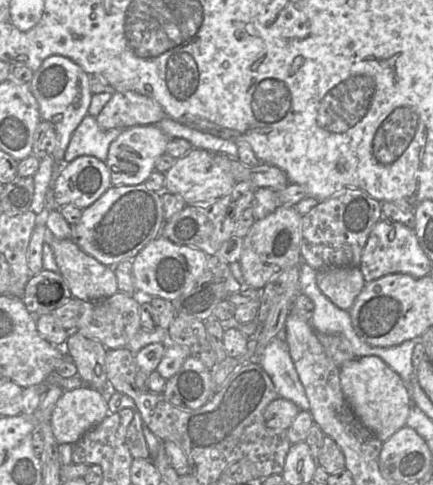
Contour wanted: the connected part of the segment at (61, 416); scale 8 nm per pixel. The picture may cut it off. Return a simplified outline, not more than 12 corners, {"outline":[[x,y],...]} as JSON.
{"outline":[[64,391],[49,421],[59,445],[74,444],[109,414],[104,391]]}

